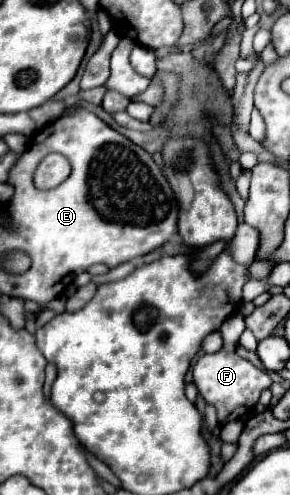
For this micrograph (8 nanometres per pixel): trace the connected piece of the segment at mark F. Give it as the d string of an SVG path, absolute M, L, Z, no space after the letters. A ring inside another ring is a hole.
M236 312L230 318L226 318L226 322L220 328L220 334L224 338L224 348L216 354L202 354L196 360L194 370L192 370L194 372L194 384L196 384L198 392L202 394L202 398L206 402L216 406L220 424L226 424L226 422L232 422L236 418L246 416L254 408L254 404L258 402L260 392L272 384L270 376L264 370L252 366L248 360L240 358L234 352L234 346L236 346L242 332L244 332L244 316L240 312Z

